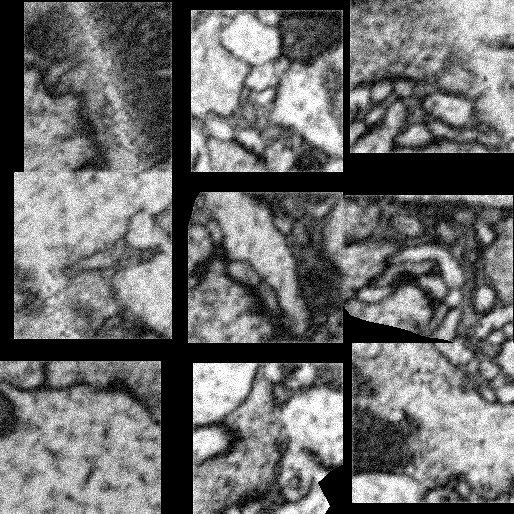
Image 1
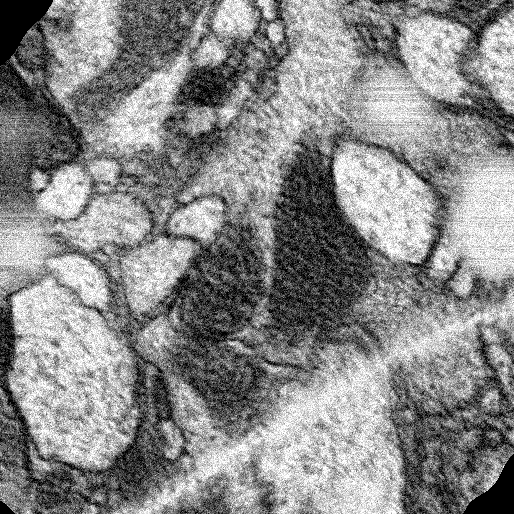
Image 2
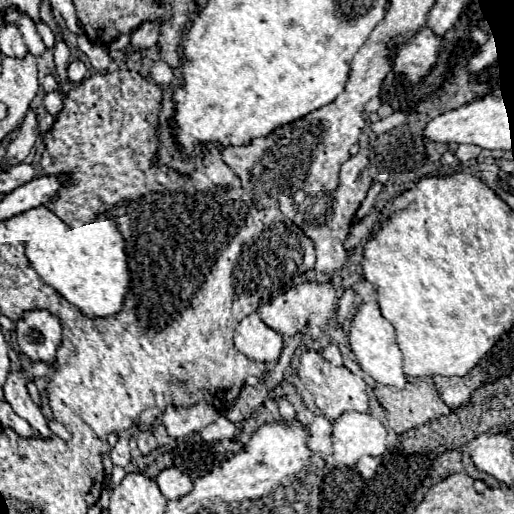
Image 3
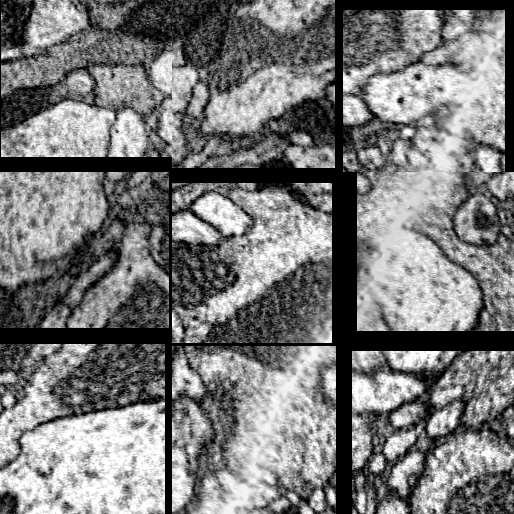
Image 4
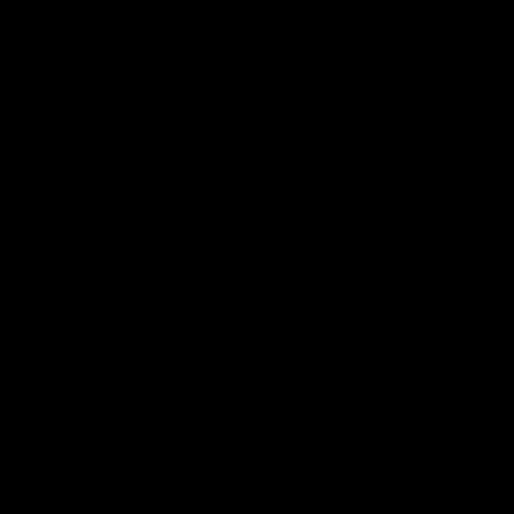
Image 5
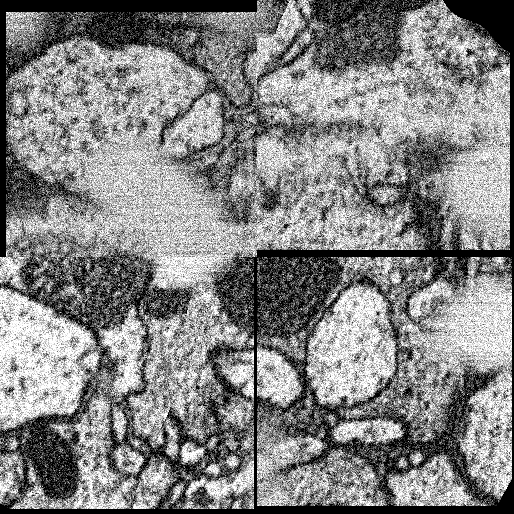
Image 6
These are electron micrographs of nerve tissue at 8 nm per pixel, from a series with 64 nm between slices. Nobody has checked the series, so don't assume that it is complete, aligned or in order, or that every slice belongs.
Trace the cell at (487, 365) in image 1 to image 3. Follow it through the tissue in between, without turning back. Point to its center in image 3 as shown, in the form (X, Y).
(144, 440)

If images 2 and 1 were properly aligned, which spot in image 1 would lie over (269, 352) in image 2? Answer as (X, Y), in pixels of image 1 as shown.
(75, 75)

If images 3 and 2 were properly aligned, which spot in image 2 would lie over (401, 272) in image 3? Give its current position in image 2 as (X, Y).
(104, 353)

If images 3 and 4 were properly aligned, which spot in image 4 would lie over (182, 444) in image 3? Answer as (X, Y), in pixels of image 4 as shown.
(327, 131)

